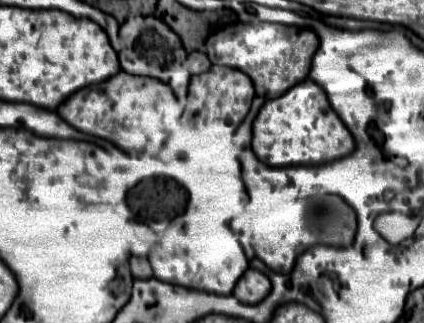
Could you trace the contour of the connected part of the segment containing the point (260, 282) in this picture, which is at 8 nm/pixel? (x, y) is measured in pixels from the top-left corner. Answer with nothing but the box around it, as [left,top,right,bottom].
[233,269,271,303]

